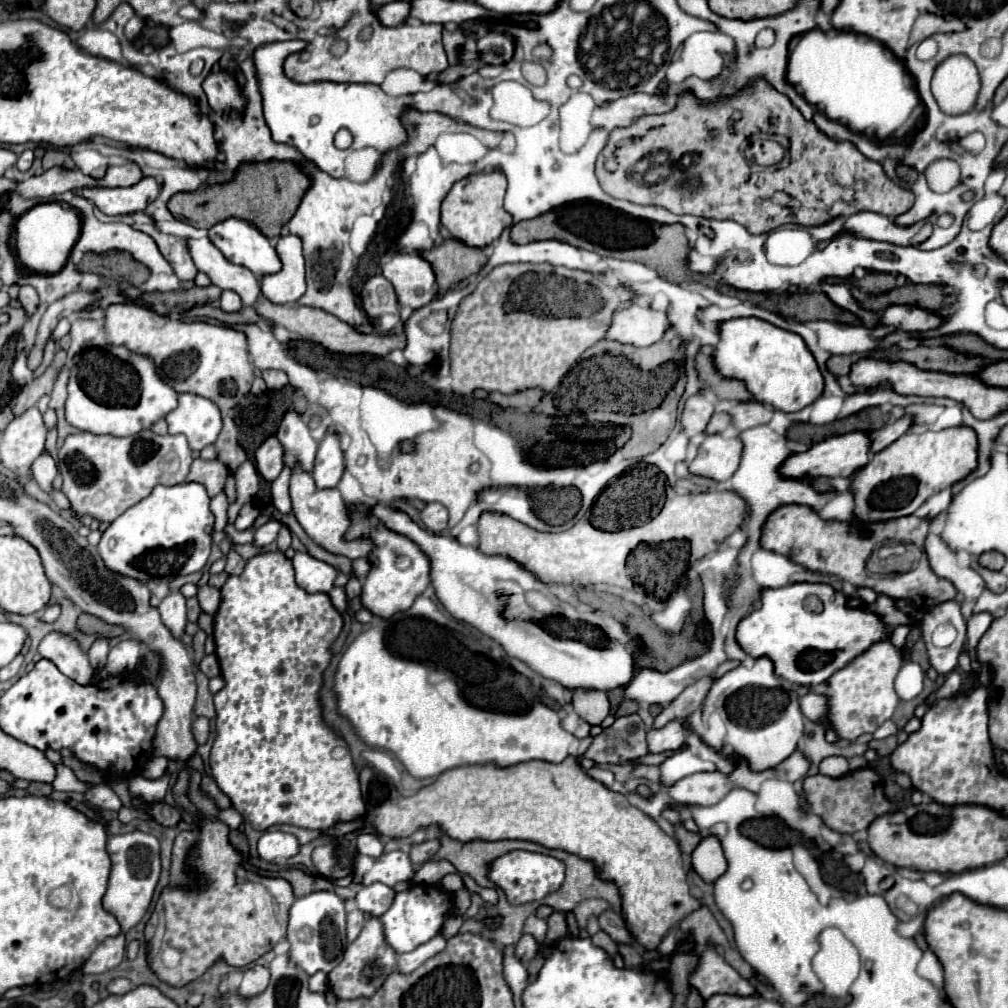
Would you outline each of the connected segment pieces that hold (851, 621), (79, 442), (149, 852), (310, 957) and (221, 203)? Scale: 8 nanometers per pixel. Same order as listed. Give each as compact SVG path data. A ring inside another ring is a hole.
M789 584L789 586L783 586L783 588L775 588L775 590L765 588L761 592L759 602L761 602L761 606L755 608L751 614L747 614L739 622L737 642L753 658L767 656L773 662L777 676L781 676L781 678L785 678L793 684L799 684L799 686L821 684L833 672L847 666L859 652L865 652L871 644L875 644L875 640L887 638L883 624L881 624L877 614L873 614L871 610L865 610L865 608L847 608L847 596L843 592L833 590L827 584ZM809 594L817 594L823 600L823 604L825 604L823 612L811 614L803 608L803 600Z
M141 430L127 438L79 432L67 436L59 448L59 470L63 474L63 494L77 514L89 514L99 522L113 522L127 508L147 498L153 486L175 486L185 482L193 462L185 436L159 436Z
M127 832L127 834L117 834L109 836L107 840L107 854L111 858L111 874L109 874L109 886L103 896L103 908L111 912L123 932L133 928L147 912L159 872L161 872L161 860L159 860L159 840L153 834L147 832Z
M311 892L303 898L297 898L295 904L289 910L289 926L287 926L287 942L291 944L289 948L289 960L303 968L307 974L315 974L315 972L325 972L329 974L341 960L343 960L343 952L347 946L347 938L345 938L345 906L343 906L343 898L339 898L335 892Z
M243 162L237 170L233 180L223 184L211 184L203 190L193 192L179 192L169 200L169 210L175 218L193 224L195 228L211 228L219 220L227 216L243 218L255 224L267 238L279 236L281 228L291 220L297 212L303 194L309 190L311 178L295 164L295 162Z

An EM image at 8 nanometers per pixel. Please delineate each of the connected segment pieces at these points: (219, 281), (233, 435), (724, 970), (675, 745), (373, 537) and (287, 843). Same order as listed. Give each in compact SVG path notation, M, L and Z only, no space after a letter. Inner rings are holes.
M189 238L187 244L197 270L205 272L211 284L237 292L245 306L255 304L261 290L259 280L251 270L225 260L225 256L211 244L209 238Z
M111 304L105 310L105 338L109 344L115 346L127 346L131 352L135 354L143 354L147 358L153 360L157 374L161 376L161 380L167 378L167 384L175 390L175 392L191 392L191 394L199 394L205 396L209 400L213 400L223 416L223 430L215 442L217 448L217 458L231 470L235 472L239 468L241 462L247 460L247 454L243 452L243 448L237 444L237 426L233 422L233 408L237 406L237 402L251 390L253 384L253 366L251 360L247 356L247 338L243 336L243 332L237 332L229 326L213 326L213 324L205 324L205 322L175 322L175 320L167 320L165 316L155 316L155 312L147 312L147 308L135 308L135 304Z
M705 946L701 950L701 962L691 974L691 984L705 1000L715 994L757 996L757 990L745 978L741 978L711 946Z
M677 720L665 724L663 728L651 728L647 732L647 744L649 744L651 754L659 754L659 752L667 752L667 750L679 750L683 746L683 742L685 742L683 726Z
M347 504L351 526L345 532L345 540L361 540L369 538L373 542L373 550L369 552L371 570L367 572L361 588L361 604L363 608L371 610L375 616L391 618L397 612L405 612L411 608L413 600L423 594L423 590L429 586L429 560L423 556L421 548L409 540L407 536L401 536L387 526L383 526L373 514L371 508L365 504Z
M263 832L257 844L259 856L267 862L281 862L293 858L299 852L299 840L287 832Z

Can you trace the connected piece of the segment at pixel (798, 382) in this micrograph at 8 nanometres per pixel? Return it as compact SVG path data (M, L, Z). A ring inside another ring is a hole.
M749 316L721 322L719 342L713 346L713 366L723 378L745 382L757 402L765 402L775 410L797 412L823 394L823 376L803 338L761 318Z

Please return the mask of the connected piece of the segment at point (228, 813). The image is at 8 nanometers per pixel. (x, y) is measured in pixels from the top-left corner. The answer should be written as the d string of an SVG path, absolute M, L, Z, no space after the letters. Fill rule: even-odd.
M235 808L221 810L221 812L219 812L219 820L221 820L225 826L229 826L231 830L237 830L237 828L243 824L243 818L241 818L241 814L239 814Z

